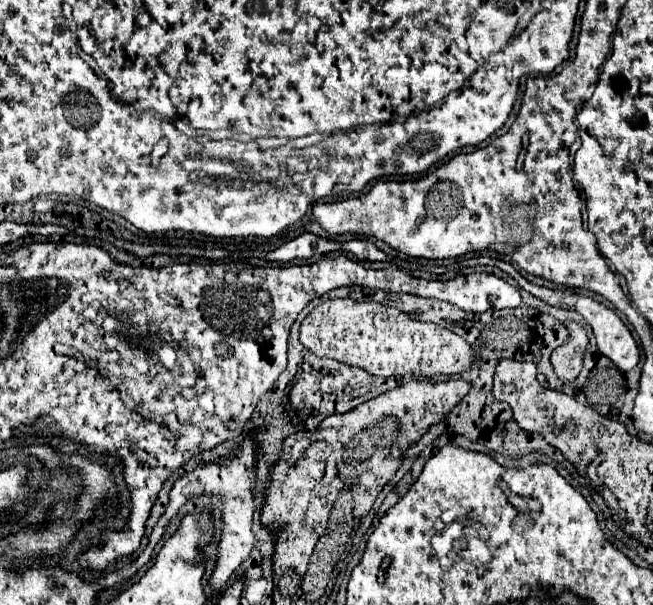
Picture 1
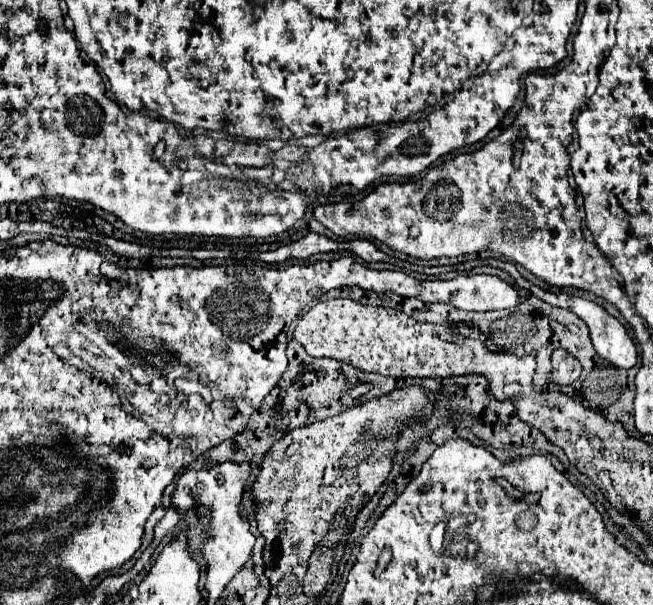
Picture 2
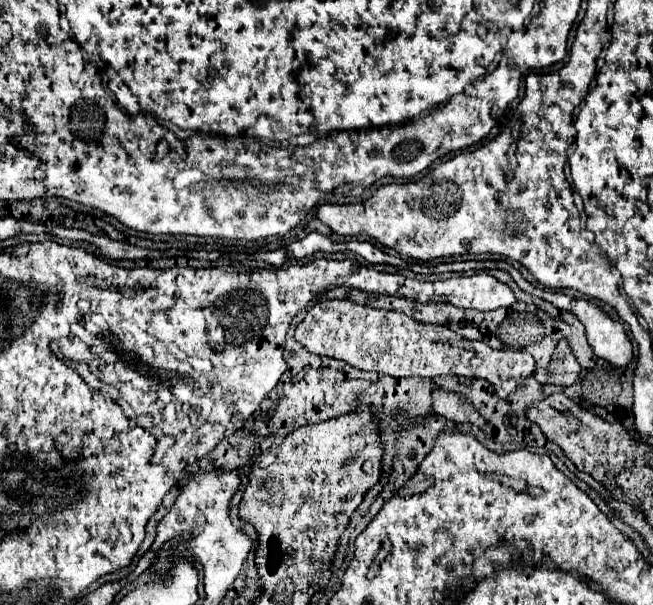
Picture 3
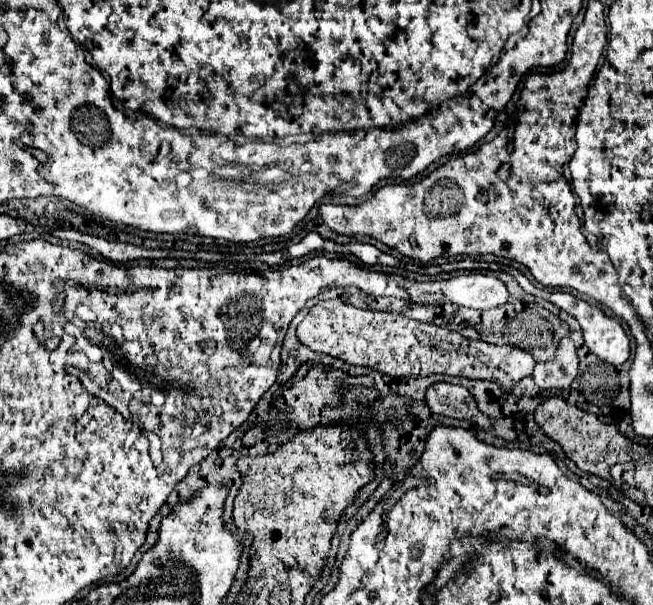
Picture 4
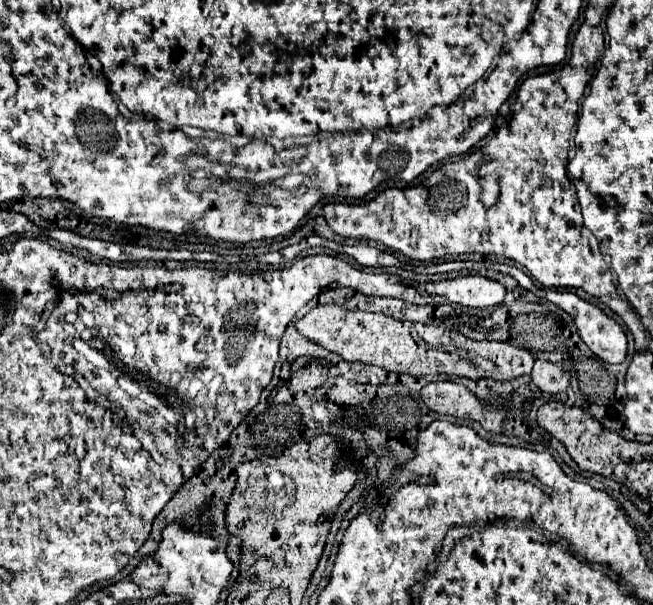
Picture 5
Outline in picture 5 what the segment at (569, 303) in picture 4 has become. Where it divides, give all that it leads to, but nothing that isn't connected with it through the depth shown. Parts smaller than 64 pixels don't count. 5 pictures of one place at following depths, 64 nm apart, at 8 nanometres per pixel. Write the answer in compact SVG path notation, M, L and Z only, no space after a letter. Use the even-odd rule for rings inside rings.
M492 264L490 268L498 270L498 272L502 272L502 274L510 274L512 278L518 280L518 284L520 284L522 288L534 292L534 294L540 296L540 298L546 298L546 300L554 302L558 308L562 308L564 312L568 312L568 314L572 316L578 332L580 332L580 338L586 342L586 346L588 346L600 360L604 360L604 362L608 362L608 364L620 364L620 362L624 360L624 356L626 356L626 334L624 334L624 330L622 330L612 318L608 318L596 304L582 300L582 298L576 296L574 292L560 292L560 290L540 288L540 286L536 286L520 268L516 268L516 266L512 266L512 264Z

